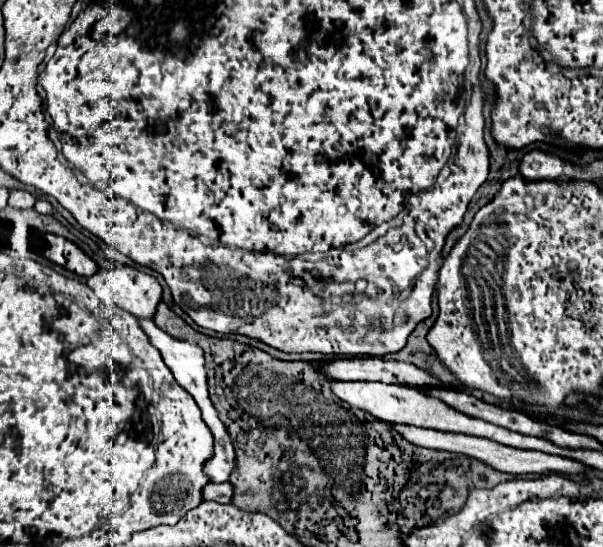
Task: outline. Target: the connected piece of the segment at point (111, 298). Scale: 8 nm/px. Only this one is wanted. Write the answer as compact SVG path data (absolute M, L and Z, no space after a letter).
M114 267L112 271L98 271L86 283L96 295L116 305L138 319L154 319L156 307L162 301L162 287L152 277L134 267Z

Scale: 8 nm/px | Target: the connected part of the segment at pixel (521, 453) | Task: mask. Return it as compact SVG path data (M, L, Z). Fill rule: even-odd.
M392 425L406 441L418 445L418 447L428 447L428 449L440 449L440 451L452 451L452 453L462 453L468 457L474 457L496 471L510 473L510 475L528 475L528 473L580 473L584 471L582 463L576 463L574 459L562 459L558 455L548 455L540 451L524 451L524 449L514 449L514 447L504 447L500 443L492 443L490 439L476 439L476 437L466 437L466 435L448 435L440 431L428 431L422 427L400 427Z

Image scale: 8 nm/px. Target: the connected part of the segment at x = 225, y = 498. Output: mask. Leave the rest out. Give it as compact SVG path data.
M210 483L204 487L204 499L216 501L216 503L230 503L234 495L232 483Z

